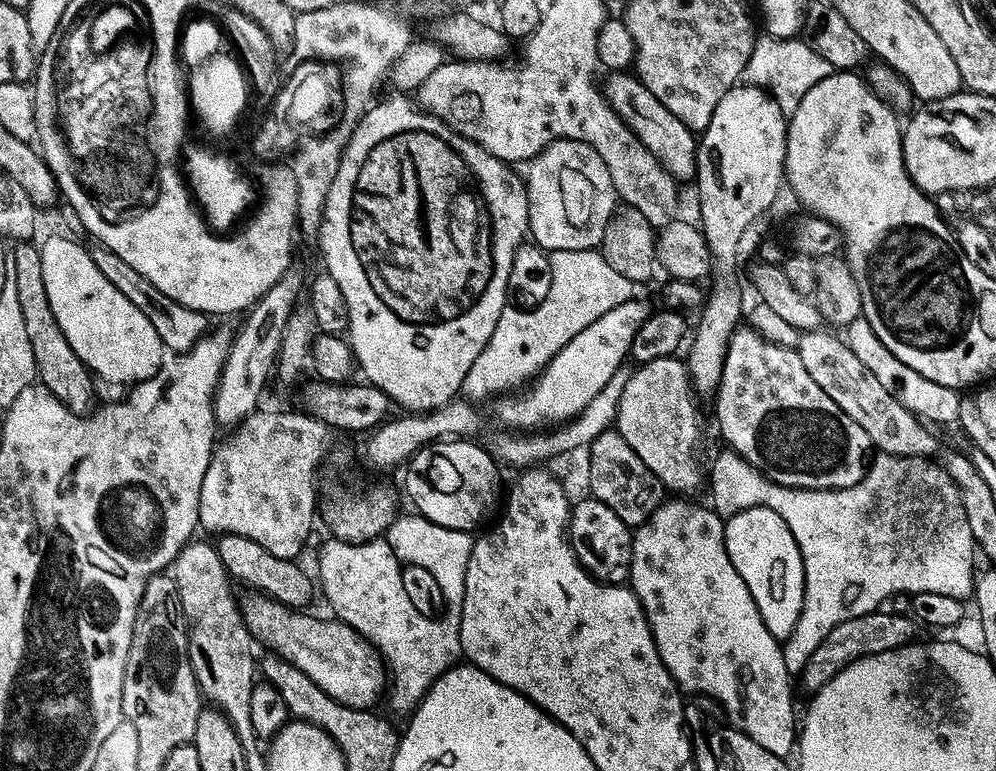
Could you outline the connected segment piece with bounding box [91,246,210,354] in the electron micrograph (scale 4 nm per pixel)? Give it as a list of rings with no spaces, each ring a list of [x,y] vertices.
[[[96,246],[91,249],[91,253],[92,261],[96,263],[98,270],[102,270],[102,274],[106,274],[106,278],[110,278],[111,284],[120,293],[126,294],[126,298],[130,298],[130,302],[134,302],[134,306],[138,306],[138,310],[142,310],[142,314],[146,314],[146,318],[150,318],[154,330],[158,330],[158,338],[162,338],[164,347],[169,353],[186,353],[202,337],[209,335],[210,320],[204,313],[190,310],[178,302],[174,302],[174,298],[166,298],[166,294],[162,294],[162,290],[158,290],[158,286],[146,282],[146,278],[142,278],[142,274],[138,274],[138,270],[134,270],[132,266],[126,266],[126,262],[122,262],[122,258],[118,258],[118,254],[109,252],[107,248]]]

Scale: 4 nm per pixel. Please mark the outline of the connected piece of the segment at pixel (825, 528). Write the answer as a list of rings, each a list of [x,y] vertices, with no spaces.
[[[724,450],[724,453],[712,464],[712,501],[710,501],[710,504],[717,514],[725,518],[731,518],[742,514],[743,511],[752,510],[754,507],[768,507],[785,519],[800,547],[805,566],[805,604],[794,632],[790,634],[788,640],[783,641],[786,670],[794,678],[804,673],[806,662],[812,657],[814,650],[818,650],[818,646],[822,646],[822,642],[826,642],[826,638],[830,638],[830,634],[835,628],[842,626],[842,622],[850,622],[850,618],[862,618],[871,612],[881,611],[887,605],[884,603],[891,598],[892,592],[942,594],[963,602],[975,595],[978,568],[975,568],[974,562],[976,558],[978,559],[978,547],[972,534],[972,528],[970,528],[970,522],[967,520],[964,501],[965,497],[962,495],[956,482],[952,480],[951,474],[947,472],[944,464],[937,462],[935,459],[924,459],[920,456],[877,455],[871,461],[868,473],[864,475],[863,482],[853,488],[838,490],[837,492],[819,492],[818,490],[806,490],[805,488],[783,488],[780,484],[775,484],[773,480],[769,480],[753,464],[747,464],[739,454],[731,450]]]

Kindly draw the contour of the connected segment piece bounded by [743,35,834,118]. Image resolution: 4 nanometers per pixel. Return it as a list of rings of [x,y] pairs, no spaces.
[[[765,35],[757,39],[754,54],[750,54],[750,62],[746,66],[743,79],[753,88],[761,88],[776,99],[778,106],[785,116],[791,117],[802,106],[802,98],[818,86],[818,82],[826,82],[826,78],[834,75],[834,70],[826,58],[814,54],[803,39],[776,40],[773,36]]]

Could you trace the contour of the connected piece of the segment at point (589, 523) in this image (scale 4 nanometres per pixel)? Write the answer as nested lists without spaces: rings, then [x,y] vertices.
[[[595,498],[587,499],[575,501],[570,521],[570,539],[578,562],[604,584],[627,585],[632,578],[633,529],[628,528],[610,506]]]

